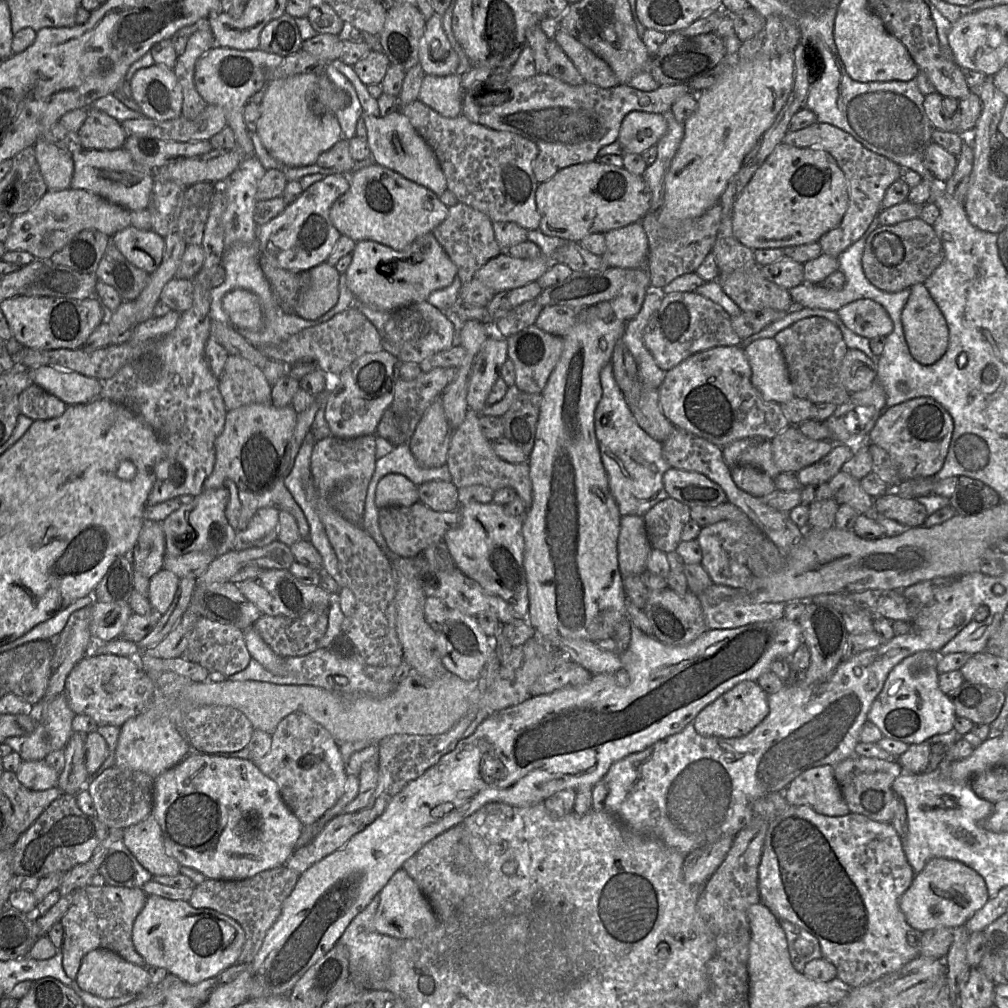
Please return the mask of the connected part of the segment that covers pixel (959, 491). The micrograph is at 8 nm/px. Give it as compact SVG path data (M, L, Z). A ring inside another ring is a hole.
M960 476L949 504L960 516L974 515L1001 502L999 494L980 480Z

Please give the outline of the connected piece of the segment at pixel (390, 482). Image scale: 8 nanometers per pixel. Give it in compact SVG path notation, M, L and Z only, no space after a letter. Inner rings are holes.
M401 474L383 476L376 487L375 504L378 508L388 506L411 506L419 501L417 486Z

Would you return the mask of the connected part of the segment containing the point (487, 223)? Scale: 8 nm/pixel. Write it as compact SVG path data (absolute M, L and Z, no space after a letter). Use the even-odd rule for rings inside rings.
M458 202L455 206L449 208L447 218L433 230L433 235L456 265L457 278L462 282L462 285L474 279L475 273L481 267L502 253L495 240L490 218L462 202Z

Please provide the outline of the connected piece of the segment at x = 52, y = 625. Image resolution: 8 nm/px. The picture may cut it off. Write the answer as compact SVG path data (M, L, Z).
M86 595L82 598L79 598L52 618L39 623L22 636L11 642L6 643L6 645L9 645L9 650L12 650L17 646L20 646L21 644L30 641L56 637L63 631L71 614L86 606L92 605L93 603L93 595Z

